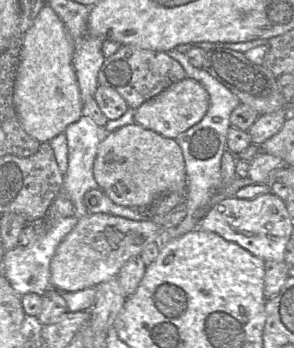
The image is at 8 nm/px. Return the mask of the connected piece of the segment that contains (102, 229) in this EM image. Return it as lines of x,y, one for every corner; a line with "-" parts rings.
89,213
82,217
75,227
58,245
50,263
50,279
56,291
76,292
116,278
122,266
132,257
140,255
151,242
162,240
163,228
154,219
129,220
121,216
103,213

